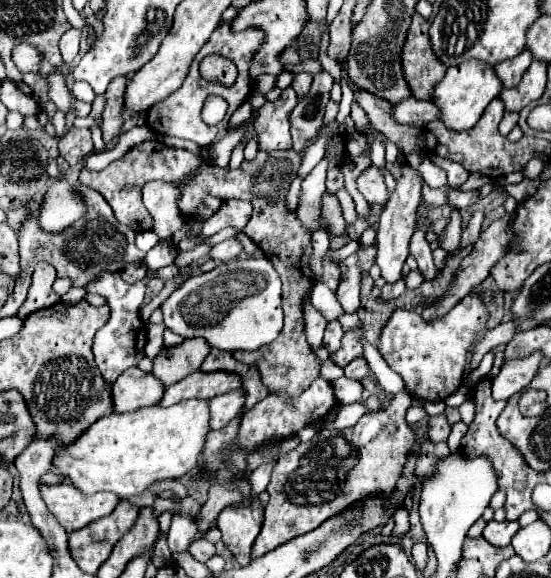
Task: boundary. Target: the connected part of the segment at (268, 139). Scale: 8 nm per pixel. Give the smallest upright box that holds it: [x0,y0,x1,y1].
[245,86,297,152]

